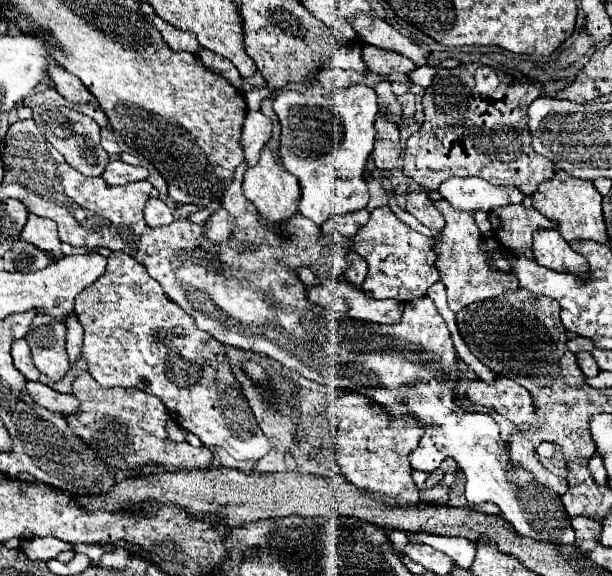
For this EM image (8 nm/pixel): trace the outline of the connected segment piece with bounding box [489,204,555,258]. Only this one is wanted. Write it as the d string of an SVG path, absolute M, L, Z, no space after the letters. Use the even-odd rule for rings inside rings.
M511 204L501 206L489 212L489 222L493 226L493 232L497 234L499 242L513 250L521 252L529 258L531 254L531 234L537 228L555 228L551 220L547 220L543 214L539 214L535 208L525 208L523 204Z

